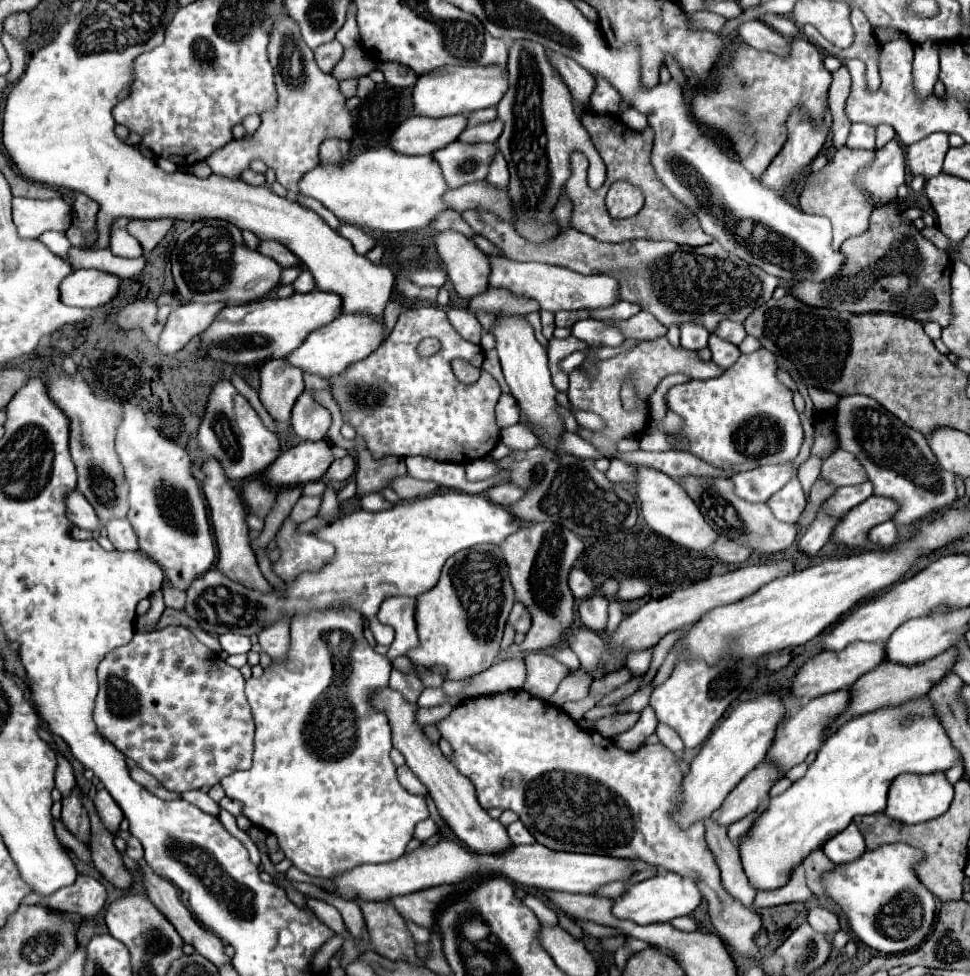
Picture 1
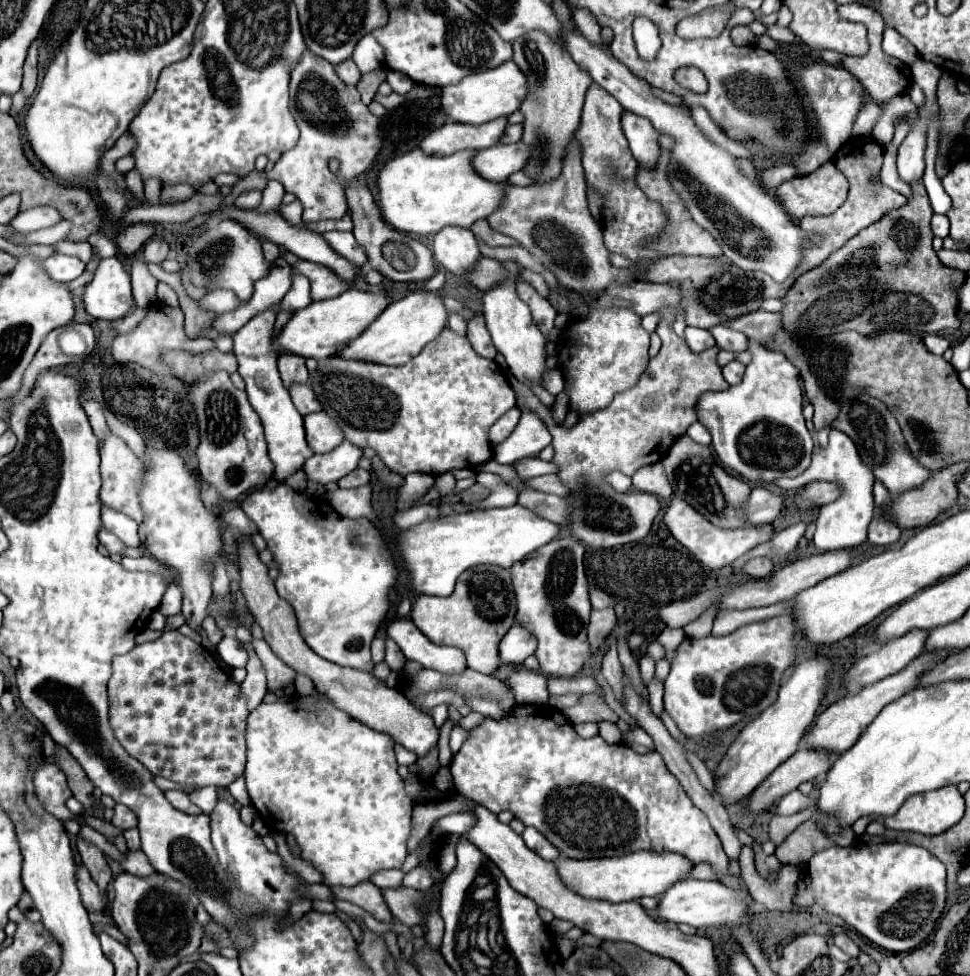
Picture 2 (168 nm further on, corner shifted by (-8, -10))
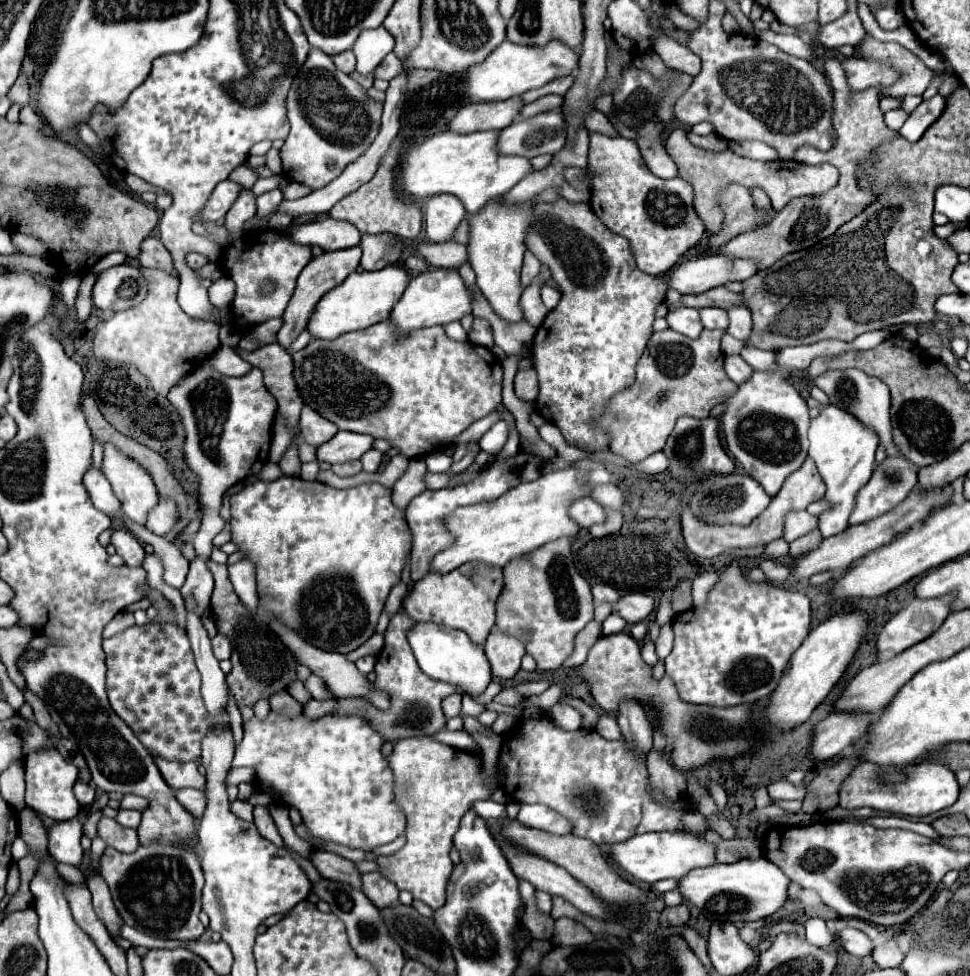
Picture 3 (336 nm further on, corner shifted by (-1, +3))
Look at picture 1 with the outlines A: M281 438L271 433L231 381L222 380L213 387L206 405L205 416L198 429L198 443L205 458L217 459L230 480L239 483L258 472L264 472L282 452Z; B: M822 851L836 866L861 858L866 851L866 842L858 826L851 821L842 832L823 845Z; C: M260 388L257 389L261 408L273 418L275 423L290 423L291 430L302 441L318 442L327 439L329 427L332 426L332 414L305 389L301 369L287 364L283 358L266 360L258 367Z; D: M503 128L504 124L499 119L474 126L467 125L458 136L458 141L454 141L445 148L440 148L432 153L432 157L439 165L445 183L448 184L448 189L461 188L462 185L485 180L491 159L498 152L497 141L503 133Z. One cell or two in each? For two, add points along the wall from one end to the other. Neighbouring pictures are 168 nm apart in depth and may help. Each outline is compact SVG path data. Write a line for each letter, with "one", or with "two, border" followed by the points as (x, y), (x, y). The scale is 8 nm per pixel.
A: one
B: one
C: two, border (305, 389), (294, 401), (289, 421)
D: two, border (458, 141), (466, 143), (493, 142), (496, 144)

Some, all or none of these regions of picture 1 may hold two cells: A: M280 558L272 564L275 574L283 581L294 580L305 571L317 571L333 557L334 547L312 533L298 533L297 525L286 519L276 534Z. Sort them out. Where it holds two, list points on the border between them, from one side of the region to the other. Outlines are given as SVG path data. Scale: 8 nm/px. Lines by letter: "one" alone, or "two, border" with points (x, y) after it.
A: one

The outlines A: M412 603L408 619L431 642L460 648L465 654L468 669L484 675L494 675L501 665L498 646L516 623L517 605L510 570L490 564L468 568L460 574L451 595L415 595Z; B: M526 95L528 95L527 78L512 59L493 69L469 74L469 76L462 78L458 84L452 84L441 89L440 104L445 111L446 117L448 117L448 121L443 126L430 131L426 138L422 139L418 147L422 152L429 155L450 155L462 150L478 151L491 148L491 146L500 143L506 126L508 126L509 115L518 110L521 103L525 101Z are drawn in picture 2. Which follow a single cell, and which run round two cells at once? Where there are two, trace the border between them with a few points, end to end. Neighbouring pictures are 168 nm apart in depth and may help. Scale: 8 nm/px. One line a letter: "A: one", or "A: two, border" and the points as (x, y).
A: one
B: two, border (507, 117), (500, 116), (475, 124), (448, 121)

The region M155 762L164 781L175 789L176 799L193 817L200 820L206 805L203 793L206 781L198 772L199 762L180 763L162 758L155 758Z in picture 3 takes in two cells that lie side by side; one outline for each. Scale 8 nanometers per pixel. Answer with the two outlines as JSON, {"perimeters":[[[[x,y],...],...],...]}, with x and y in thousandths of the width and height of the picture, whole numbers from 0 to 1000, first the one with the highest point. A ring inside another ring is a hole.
{"perimeters":[[[[160,777],[160,781],[167,797],[177,808],[197,807],[209,810],[212,800],[204,791],[205,781],[186,782],[167,777]]],[[[188,807],[180,809],[181,819],[187,825],[198,833],[199,837],[207,839],[209,829],[212,825],[212,816],[209,810],[197,807]]]]}

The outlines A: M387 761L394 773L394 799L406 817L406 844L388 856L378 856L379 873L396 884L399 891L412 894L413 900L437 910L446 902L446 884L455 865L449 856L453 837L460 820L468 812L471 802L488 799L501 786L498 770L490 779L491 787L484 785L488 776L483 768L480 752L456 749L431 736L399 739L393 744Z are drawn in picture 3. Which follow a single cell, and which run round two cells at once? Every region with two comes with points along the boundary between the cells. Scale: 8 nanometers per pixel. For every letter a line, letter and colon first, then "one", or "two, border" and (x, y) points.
A: one

